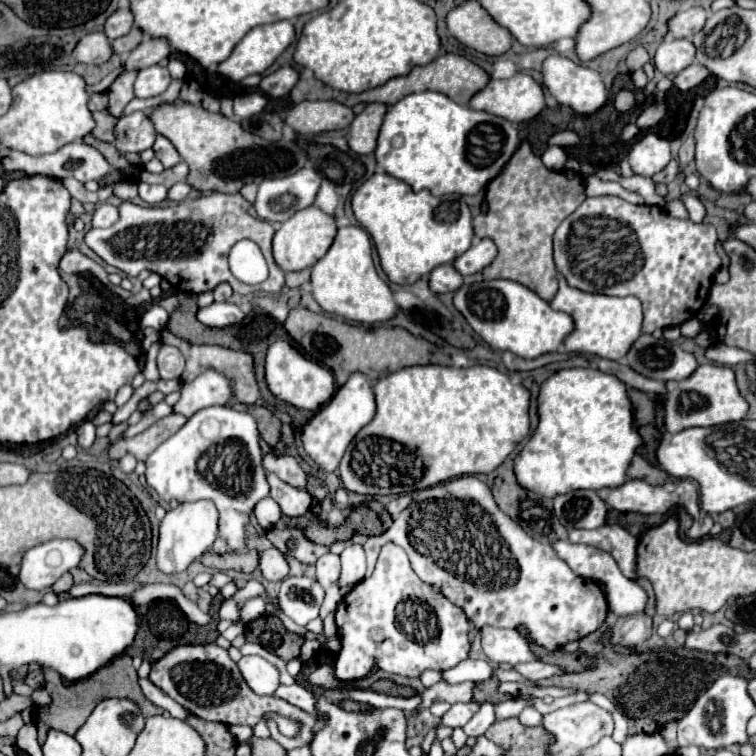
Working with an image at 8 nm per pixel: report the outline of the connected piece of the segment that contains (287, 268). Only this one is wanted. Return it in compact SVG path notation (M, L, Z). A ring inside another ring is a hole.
M308 206L294 216L290 216L274 234L274 260L284 272L296 272L314 266L332 244L336 236L336 220L334 216L322 212L316 206Z

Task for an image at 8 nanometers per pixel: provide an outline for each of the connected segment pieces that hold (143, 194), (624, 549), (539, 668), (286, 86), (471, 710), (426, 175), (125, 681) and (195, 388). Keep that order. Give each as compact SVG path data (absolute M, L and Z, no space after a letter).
M146 182L138 184L138 192L140 192L140 198L144 202L148 202L148 204L158 204L158 202L166 200L166 196L168 196L168 188L166 186L146 184Z
M606 524L596 530L572 530L570 542L582 542L606 550L618 562L624 576L636 580L636 538L618 524Z
M536 660L536 662L528 662L528 664L520 664L516 666L516 670L530 678L530 680L542 680L542 678L554 678L554 676L562 676L566 674L562 668L558 666L552 666L552 664L546 664L542 660Z
M284 66L284 68L268 74L266 78L262 78L258 90L266 92L272 98L282 98L294 88L296 82L298 82L298 72L292 66Z
M458 702L458 704L452 704L452 708L440 718L438 726L462 728L478 712L478 708L480 706L476 702Z
M418 92L404 96L400 102L390 106L388 114L384 116L376 146L376 162L388 174L408 182L414 190L428 190L434 196L444 196L452 192L474 196L500 174L500 170L506 166L518 146L518 128L506 118L456 104L440 92Z
M122 654L122 656L114 658L108 666L100 668L98 672L94 672L92 676L88 676L88 678L84 678L84 680L72 682L70 686L64 684L64 682L60 680L60 674L56 674L54 670L44 670L44 676L46 676L46 686L44 686L44 688L46 688L48 694L52 696L52 706L50 706L50 710L38 708L36 728L38 728L38 742L40 742L40 744L44 744L48 730L62 730L62 732L74 736L74 734L78 732L78 728L88 720L88 716L92 714L92 710L96 708L96 704L102 702L102 700L106 700L106 698L130 698L130 700L134 700L134 702L140 706L140 710L142 710L142 714L144 714L146 718L156 716L156 714L164 714L162 708L154 706L154 704L142 694L142 690L140 690L140 686L138 686L138 674L136 674L136 670L134 670L134 666L132 666L132 658L130 658L128 654Z
M206 370L194 382L184 384L182 396L174 406L174 412L190 418L200 408L214 406L214 404L230 404L232 398L234 394L232 394L230 380L216 370Z

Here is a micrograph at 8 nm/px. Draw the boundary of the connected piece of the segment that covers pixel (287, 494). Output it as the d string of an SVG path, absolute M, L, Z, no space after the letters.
M268 474L268 484L270 484L270 496L280 504L286 516L306 514L306 510L312 504L312 496L308 490L298 490L280 480L276 474Z

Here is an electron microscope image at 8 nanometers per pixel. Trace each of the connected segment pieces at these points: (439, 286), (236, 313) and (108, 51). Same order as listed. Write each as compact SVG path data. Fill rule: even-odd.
M442 264L432 270L430 274L430 288L436 294L456 292L462 286L462 274L452 264Z
M214 302L214 304L198 310L198 320L210 328L234 326L234 324L242 322L244 318L246 318L246 314L242 312L242 308L236 304L230 304L230 302Z
M90 32L78 42L72 58L84 64L104 64L110 60L112 54L114 52L112 52L110 40L104 32Z

